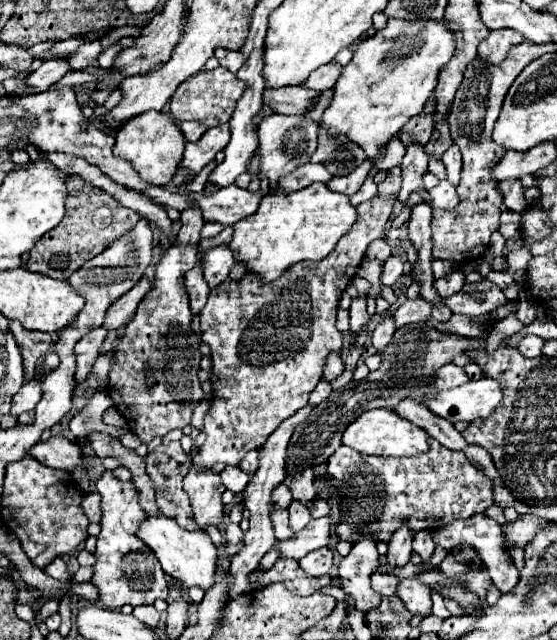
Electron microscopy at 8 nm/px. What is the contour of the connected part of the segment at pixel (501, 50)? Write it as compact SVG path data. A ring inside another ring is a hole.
M491 31L481 43L479 43L479 57L491 61L491 63L501 63L501 59L507 57L507 51L511 45L517 45L523 41L523 35L517 31Z

